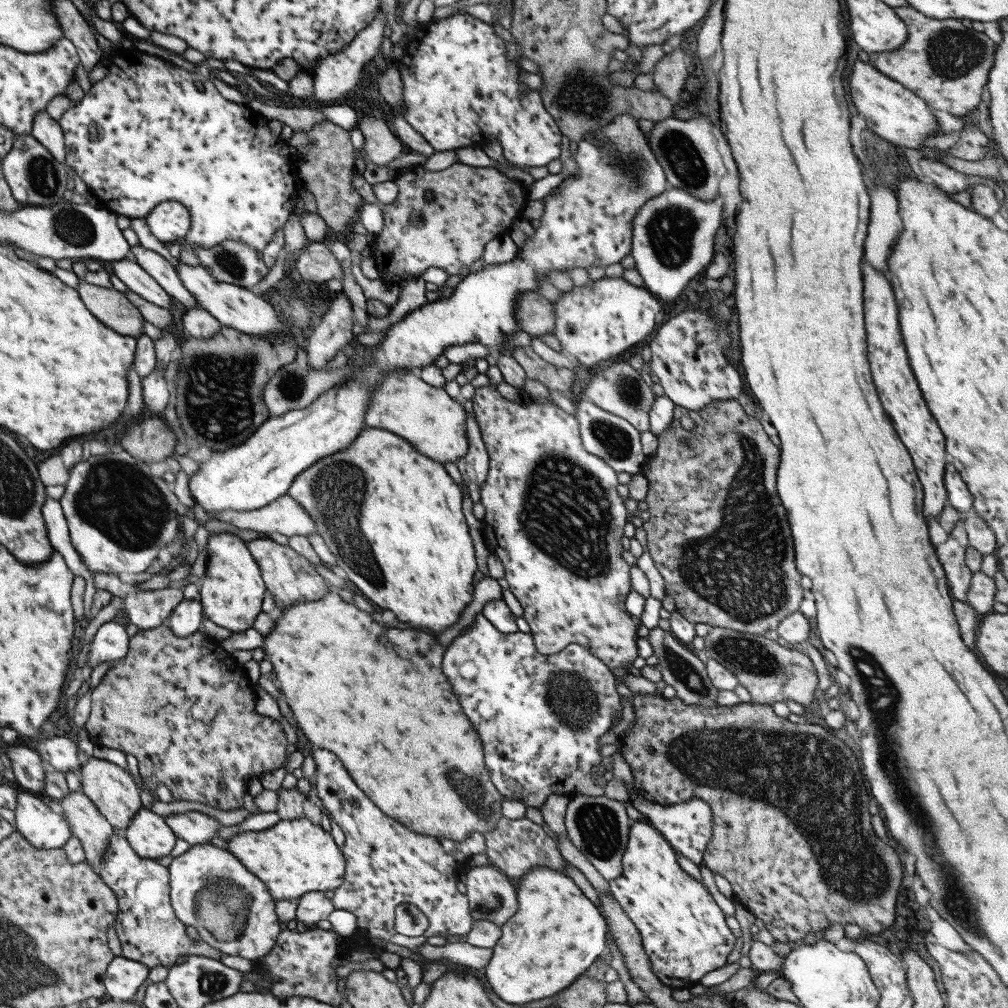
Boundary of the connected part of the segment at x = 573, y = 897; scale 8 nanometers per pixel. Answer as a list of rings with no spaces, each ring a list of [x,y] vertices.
[[[529,870],[517,884],[519,910],[501,926],[501,938],[491,948],[485,980],[507,1004],[527,1004],[569,988],[591,964],[607,952],[607,922],[599,908],[561,872]]]

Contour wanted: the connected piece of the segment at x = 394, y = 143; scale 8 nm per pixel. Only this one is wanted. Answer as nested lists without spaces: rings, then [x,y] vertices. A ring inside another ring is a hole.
[[[363,116],[359,118],[359,126],[363,132],[365,144],[361,146],[361,154],[369,158],[375,166],[381,168],[393,168],[395,160],[403,156],[403,142],[393,136],[385,124],[385,120],[377,120],[373,116]]]

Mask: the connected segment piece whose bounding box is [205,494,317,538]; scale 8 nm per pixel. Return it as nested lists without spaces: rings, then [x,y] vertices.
[[[283,494],[277,500],[265,504],[257,510],[221,510],[221,512],[205,512],[209,520],[229,522],[237,528],[255,530],[261,536],[269,532],[279,532],[283,536],[313,536],[317,534],[317,524],[313,518],[305,512],[305,506],[301,506],[293,496]]]

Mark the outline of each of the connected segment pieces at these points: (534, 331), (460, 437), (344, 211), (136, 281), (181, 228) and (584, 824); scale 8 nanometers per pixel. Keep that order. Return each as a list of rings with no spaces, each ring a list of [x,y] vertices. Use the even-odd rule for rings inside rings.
[[[541,294],[523,296],[517,304],[517,324],[521,332],[527,332],[531,338],[553,334],[555,320],[555,306],[551,306]]]
[[[391,372],[381,382],[381,388],[373,390],[371,404],[365,412],[365,426],[379,428],[383,432],[393,432],[401,436],[415,448],[415,452],[439,462],[445,466],[447,462],[457,462],[467,456],[469,440],[467,440],[467,412],[461,400],[451,400],[443,388],[433,388],[425,384],[415,372],[397,374]]]
[[[323,122],[317,124],[315,128],[309,130],[309,134],[293,134],[289,140],[289,146],[293,148],[303,148],[309,140],[313,140],[313,148],[305,150],[299,160],[299,180],[303,182],[301,186],[309,190],[315,196],[317,202],[317,214],[327,222],[327,226],[333,230],[333,236],[339,240],[351,238],[353,234],[353,224],[359,222],[359,212],[363,208],[361,196],[355,192],[351,186],[351,178],[355,172],[355,156],[359,154],[357,148],[351,146],[349,142],[349,132],[343,130],[341,126],[333,122]]]
[[[131,258],[113,262],[111,270],[115,278],[119,278],[133,294],[143,298],[145,302],[155,304],[157,308],[163,308],[163,310],[173,308],[173,298],[167,296],[165,290],[147,272],[143,272]]]
[[[175,202],[157,204],[145,216],[145,224],[147,224],[151,236],[159,244],[165,244],[165,246],[177,242],[179,238],[185,238],[185,234],[189,230],[193,230],[193,222],[191,222],[187,208],[183,208],[183,204],[175,204]]]
[[[575,796],[569,800],[565,810],[565,832],[577,852],[589,860],[591,866],[605,878],[613,880],[621,876],[623,870],[623,852],[627,850],[629,842],[629,828],[631,820],[625,814],[625,808],[617,800],[609,800],[607,796]]]

